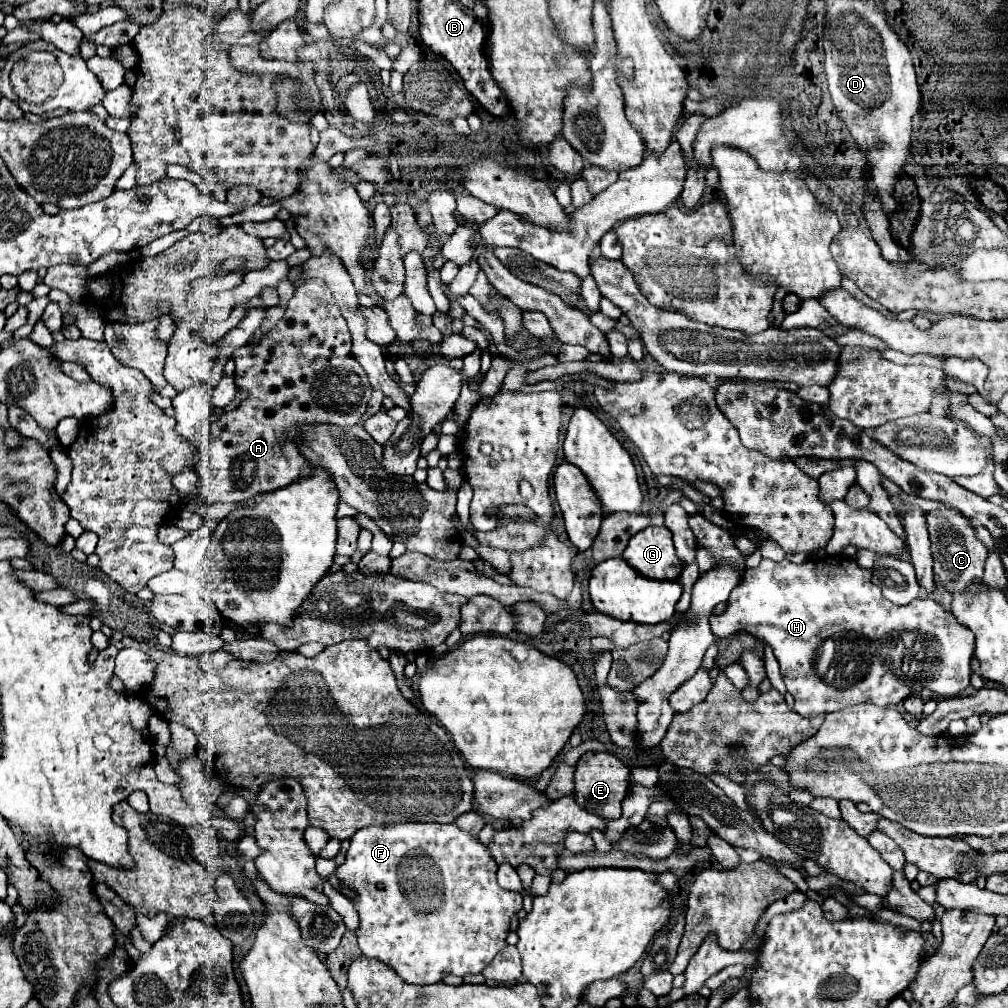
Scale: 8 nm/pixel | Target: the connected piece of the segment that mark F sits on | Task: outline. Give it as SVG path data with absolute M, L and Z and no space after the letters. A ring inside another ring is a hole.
M396 822L360 828L350 838L346 860L336 874L340 882L358 892L354 908L360 914L356 936L362 954L388 964L404 982L426 986L448 974L480 974L506 946L510 920L522 910L522 894L500 888L496 868L490 850L456 824Z

